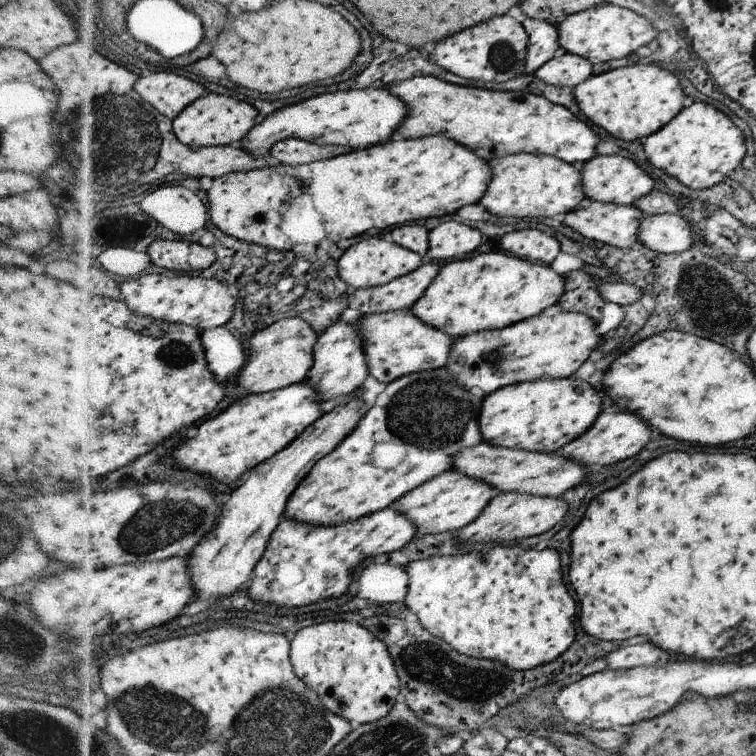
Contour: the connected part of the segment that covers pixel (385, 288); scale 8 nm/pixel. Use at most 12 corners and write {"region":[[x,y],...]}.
{"region":[[425,260],[409,275],[358,289],[347,300],[350,314],[408,310],[440,270]]}

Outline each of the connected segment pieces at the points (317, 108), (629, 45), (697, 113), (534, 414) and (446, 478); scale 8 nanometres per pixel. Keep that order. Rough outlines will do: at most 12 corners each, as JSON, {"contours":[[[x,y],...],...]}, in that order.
{"contours":[[[388,88],[282,107],[240,146],[272,158],[284,139],[368,148],[400,126]],[[608,2],[556,26],[561,51],[593,64],[654,41],[652,22]],[[704,102],[642,140],[693,191],[745,159],[744,136]],[[582,379],[482,396],[484,442],[554,453],[595,423]],[[450,469],[390,507],[422,534],[455,532],[498,493]]]}

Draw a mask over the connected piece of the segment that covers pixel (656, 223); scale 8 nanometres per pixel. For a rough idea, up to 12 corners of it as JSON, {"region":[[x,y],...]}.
{"region":[[678,213],[645,215],[637,240],[659,253],[692,246]]}

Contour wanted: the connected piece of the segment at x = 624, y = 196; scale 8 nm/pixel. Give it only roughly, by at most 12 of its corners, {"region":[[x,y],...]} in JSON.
{"region":[[632,158],[580,166],[586,200],[632,205],[654,188]]}

